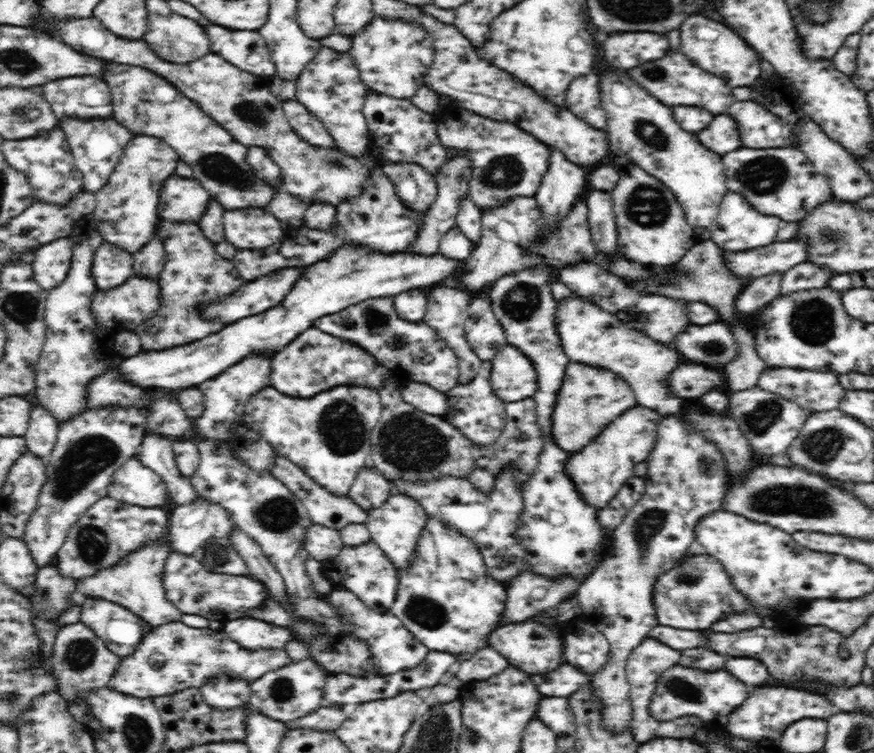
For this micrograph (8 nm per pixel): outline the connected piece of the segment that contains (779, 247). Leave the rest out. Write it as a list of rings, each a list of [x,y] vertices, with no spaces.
[[[804,240],[773,242],[765,247],[746,251],[726,250],[724,259],[734,275],[752,279],[774,273],[786,272],[796,264],[808,260],[808,244]]]

